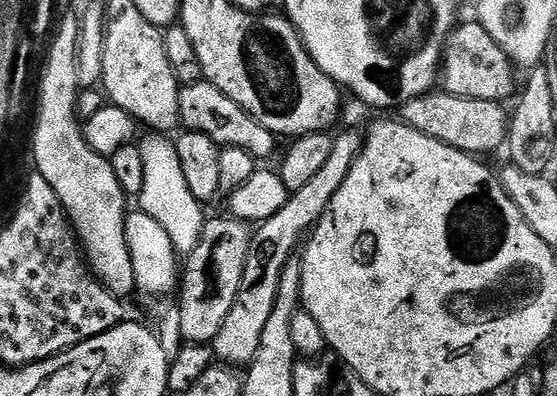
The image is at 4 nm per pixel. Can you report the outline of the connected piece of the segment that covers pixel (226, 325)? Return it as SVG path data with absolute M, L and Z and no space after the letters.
M344 132L340 137L337 135L332 142L330 158L318 169L317 176L306 186L302 186L302 190L291 193L286 206L282 206L282 210L278 210L278 214L274 214L274 218L266 218L262 221L253 231L252 241L246 254L246 268L242 274L240 293L234 306L230 306L230 314L226 314L226 322L222 322L222 330L218 330L218 338L214 338L210 345L213 357L217 361L228 366L244 366L258 350L258 346L262 342L262 330L266 330L266 322L270 318L270 314L274 310L274 302L278 298L278 282L282 278L282 270L287 266L288 261L293 259L295 252L292 251L295 250L300 235L304 231L305 235L309 230L315 228L316 223L324 217L328 203L332 201L334 194L338 194L338 186L342 186L342 182L346 178L346 174L350 172L350 166L356 161L361 147L361 133L360 136L356 132Z

